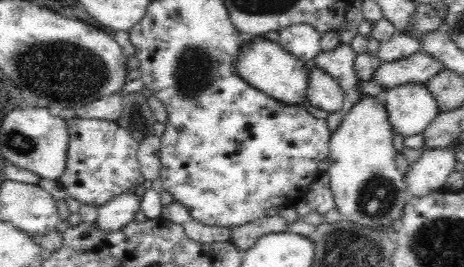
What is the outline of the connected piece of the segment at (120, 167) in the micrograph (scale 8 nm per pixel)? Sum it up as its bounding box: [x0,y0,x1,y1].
[58,117,140,205]

